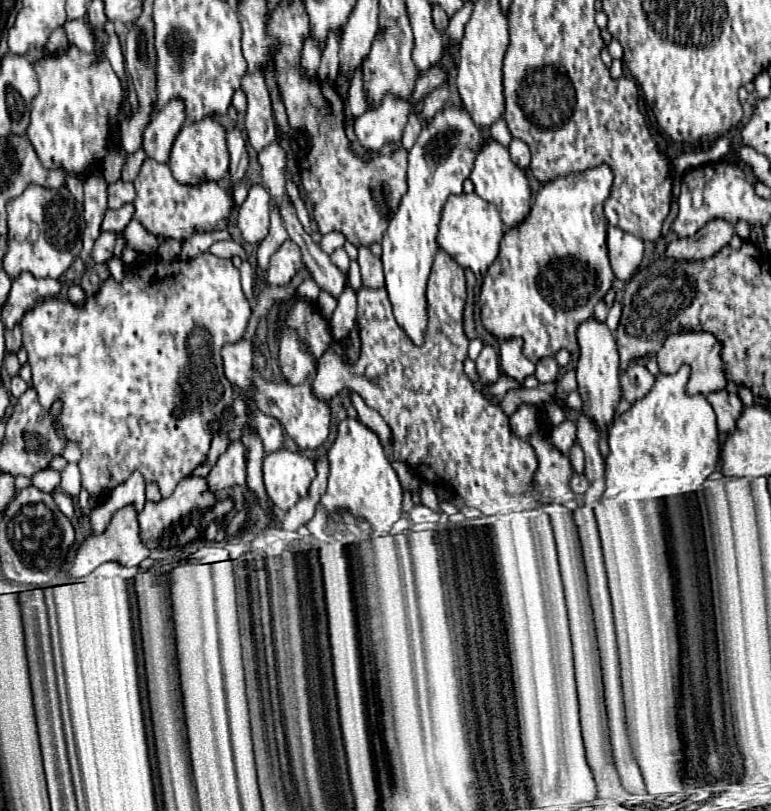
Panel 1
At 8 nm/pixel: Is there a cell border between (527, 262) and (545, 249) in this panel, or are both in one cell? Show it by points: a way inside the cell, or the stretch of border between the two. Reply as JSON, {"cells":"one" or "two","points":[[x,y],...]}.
{"cells":"one","points":[[532,250]]}

